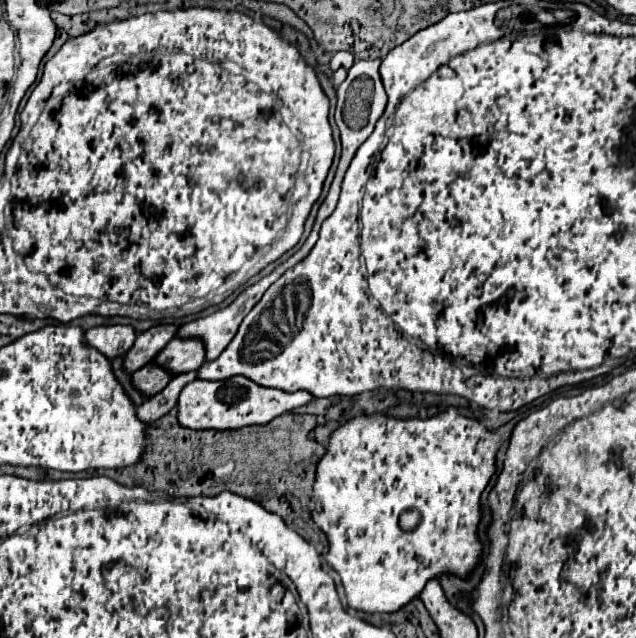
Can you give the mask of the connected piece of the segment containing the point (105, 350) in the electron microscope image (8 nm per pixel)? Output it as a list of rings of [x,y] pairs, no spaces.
[[[102,324],[86,332],[86,344],[94,346],[108,358],[116,358],[130,350],[136,332],[130,324]]]

